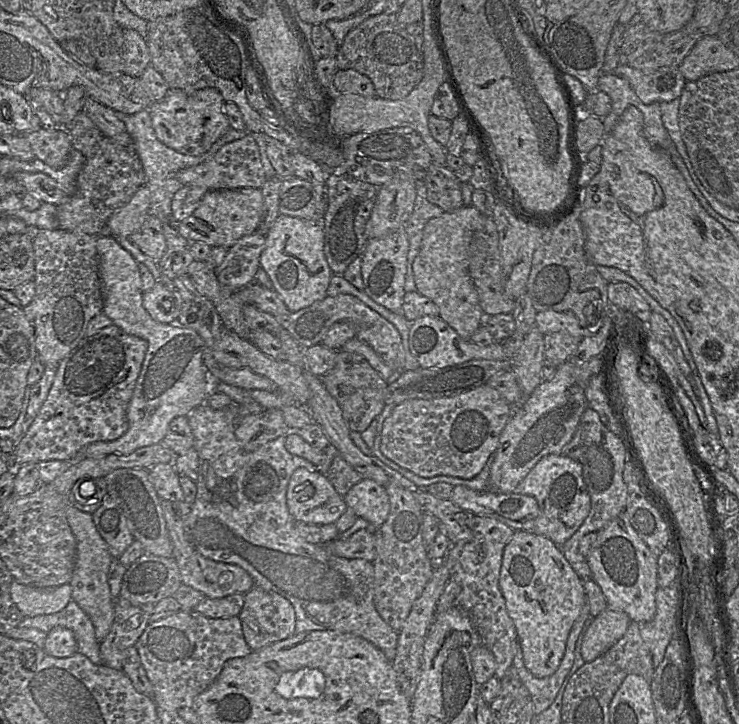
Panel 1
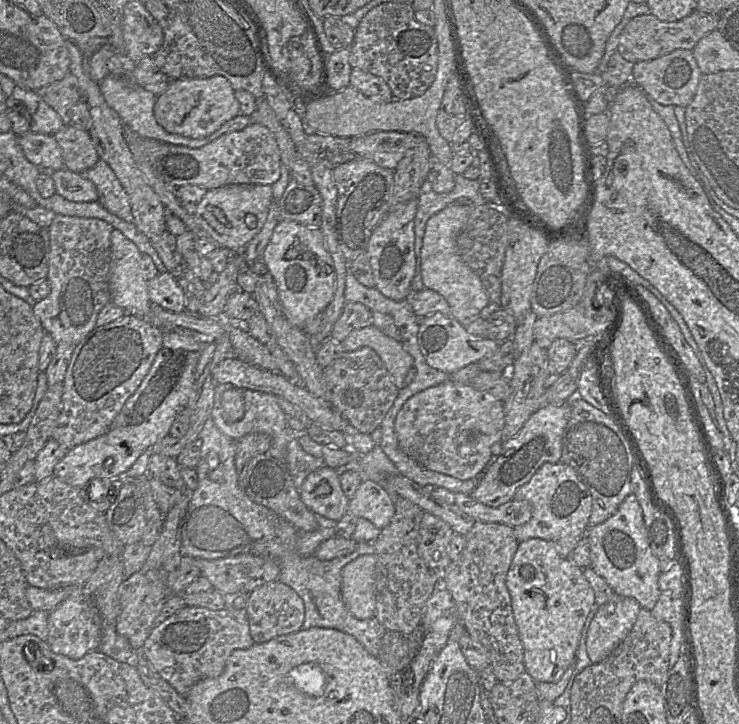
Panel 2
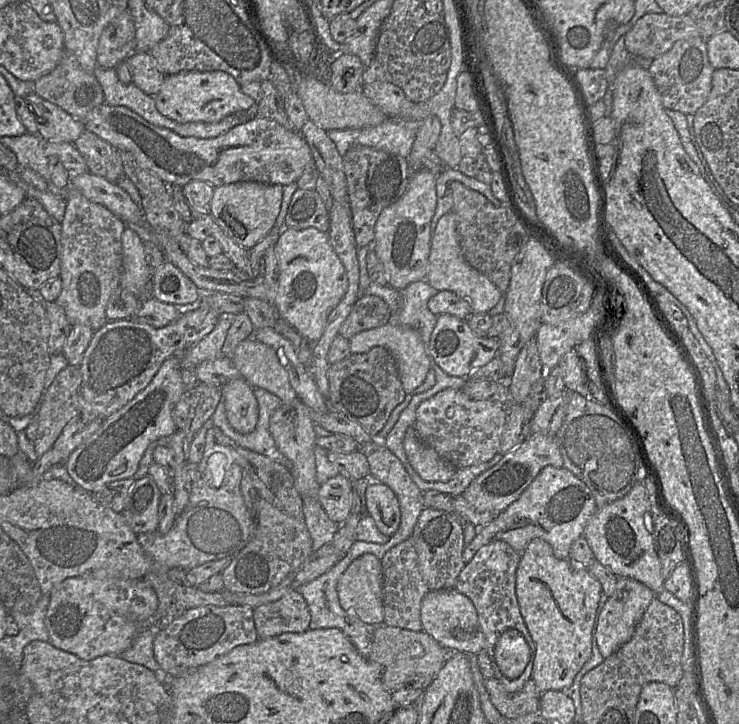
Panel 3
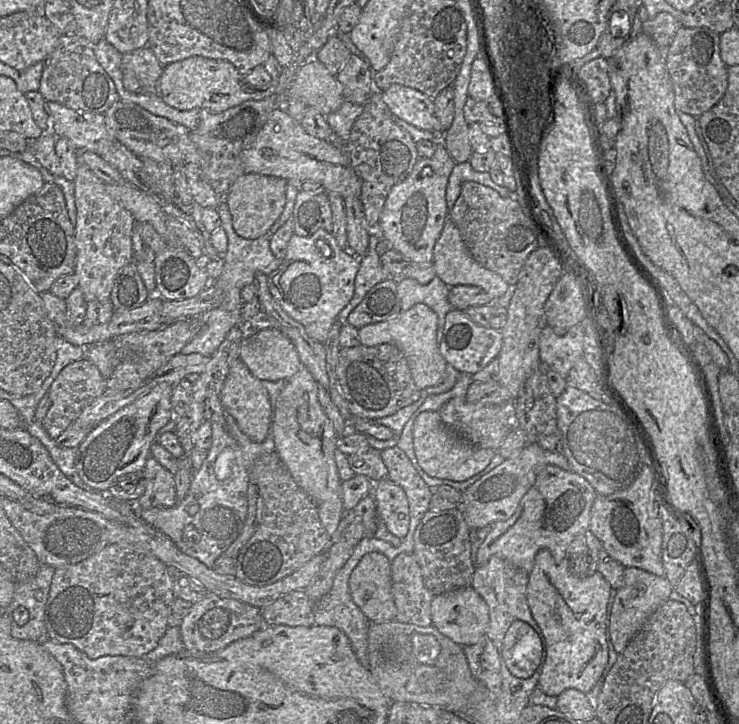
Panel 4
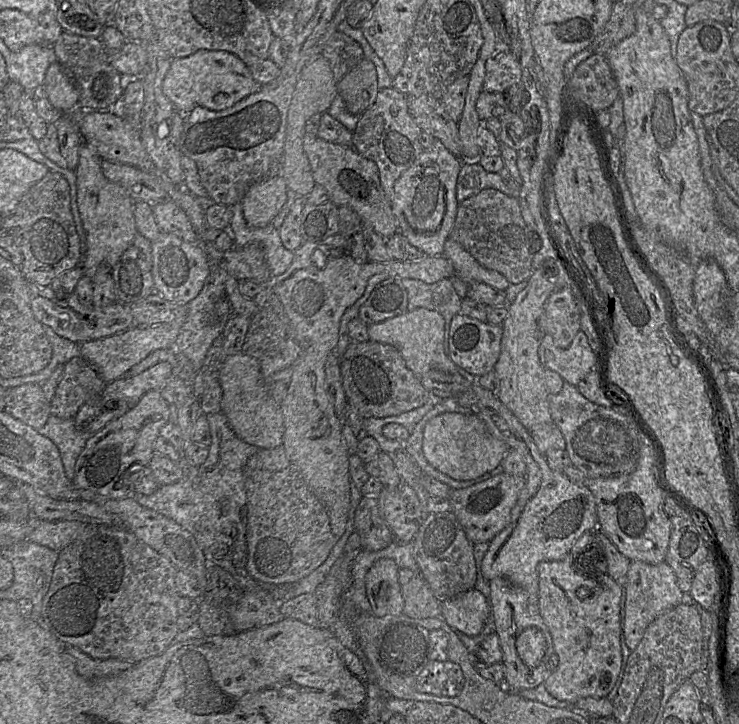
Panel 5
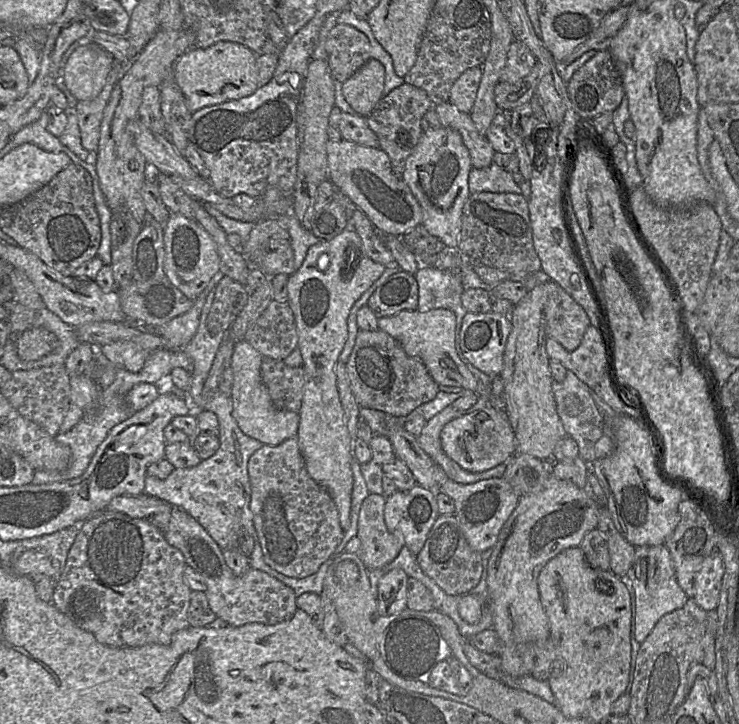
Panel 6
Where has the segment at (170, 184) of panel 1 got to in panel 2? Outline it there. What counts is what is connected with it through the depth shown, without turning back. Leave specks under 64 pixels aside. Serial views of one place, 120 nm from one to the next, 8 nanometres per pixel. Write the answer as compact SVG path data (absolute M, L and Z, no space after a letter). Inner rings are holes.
M108 73L108 75L104 77L98 84L100 92L106 104L118 114L123 125L128 126L132 131L138 133L141 137L144 138L152 138L174 145L200 148L226 133L242 130L252 123L252 119L250 116L238 114L231 120L225 122L215 132L206 137L198 139L184 137L179 134L167 132L156 122L153 114L153 106L156 96L153 95L151 92L148 92L142 87L138 86L129 76L112 75Z

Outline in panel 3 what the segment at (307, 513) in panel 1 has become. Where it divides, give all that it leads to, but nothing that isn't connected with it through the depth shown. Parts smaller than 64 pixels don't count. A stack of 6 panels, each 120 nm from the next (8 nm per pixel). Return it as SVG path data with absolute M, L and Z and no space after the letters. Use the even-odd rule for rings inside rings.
M338 474L321 484L318 502L333 522L341 525L351 514L353 483Z

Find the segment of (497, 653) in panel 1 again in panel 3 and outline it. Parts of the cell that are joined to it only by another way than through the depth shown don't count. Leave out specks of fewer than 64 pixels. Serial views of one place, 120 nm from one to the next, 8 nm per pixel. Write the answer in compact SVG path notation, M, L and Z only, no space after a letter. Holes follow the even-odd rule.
M493 541L482 546L462 569L457 579L455 590L467 596L474 604L480 628L485 636L485 650L494 671L494 677L508 693L520 691L525 683L531 679L535 656L535 644L528 632L521 615L516 596L516 571L520 561L520 554L503 541ZM508 629L518 630L526 639L530 649L530 661L524 672L514 680L509 680L501 673L495 656L495 649L501 635Z

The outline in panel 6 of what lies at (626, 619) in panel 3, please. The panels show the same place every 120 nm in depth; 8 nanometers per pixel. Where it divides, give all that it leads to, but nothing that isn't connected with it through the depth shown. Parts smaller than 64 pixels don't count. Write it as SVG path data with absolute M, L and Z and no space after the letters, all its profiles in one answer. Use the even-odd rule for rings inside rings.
M665 544L656 546L638 546L635 548L630 569L624 577L620 577L627 585L632 601L632 636L642 643L651 633L659 619L665 614L683 608L689 597L677 583L674 565L669 549Z

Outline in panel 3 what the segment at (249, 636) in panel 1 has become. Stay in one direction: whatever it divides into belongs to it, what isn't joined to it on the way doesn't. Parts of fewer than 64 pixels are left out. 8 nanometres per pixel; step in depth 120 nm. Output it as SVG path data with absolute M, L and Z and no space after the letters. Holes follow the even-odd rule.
M297 590L280 599L262 604L253 611L258 638L270 638L282 633L300 633L309 628L311 615L307 602Z

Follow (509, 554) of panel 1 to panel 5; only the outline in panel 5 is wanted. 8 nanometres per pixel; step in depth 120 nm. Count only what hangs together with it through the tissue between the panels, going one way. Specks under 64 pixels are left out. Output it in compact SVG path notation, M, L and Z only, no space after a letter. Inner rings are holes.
M569 554L563 560L541 561L537 565L539 612L551 634L553 648L558 656L556 669L543 684L552 697L570 705L586 697L606 698L617 682L622 664L620 602L623 587L607 573L598 572L597 568L594 569L599 576L583 570L583 563L580 564L580 568L578 566L579 557L582 558L584 555L578 554L575 557ZM580 587L589 590L589 597L581 599L577 596L577 590Z

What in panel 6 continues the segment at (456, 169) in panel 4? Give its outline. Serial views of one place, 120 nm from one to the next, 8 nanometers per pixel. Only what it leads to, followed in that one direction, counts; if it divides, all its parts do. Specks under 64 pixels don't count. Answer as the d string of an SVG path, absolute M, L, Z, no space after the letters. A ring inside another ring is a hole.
M494 163L481 169L472 168L468 175L468 189L470 194L476 192L521 194L521 189L514 182L512 173Z

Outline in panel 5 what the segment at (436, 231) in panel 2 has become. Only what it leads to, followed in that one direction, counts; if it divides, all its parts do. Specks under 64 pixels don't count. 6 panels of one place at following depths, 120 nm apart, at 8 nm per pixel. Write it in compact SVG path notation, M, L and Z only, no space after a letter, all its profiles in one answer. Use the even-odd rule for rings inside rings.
M451 238L444 243L443 256L450 260L455 274L467 283L485 283L498 290L506 290L509 286L508 280L501 273L482 266Z

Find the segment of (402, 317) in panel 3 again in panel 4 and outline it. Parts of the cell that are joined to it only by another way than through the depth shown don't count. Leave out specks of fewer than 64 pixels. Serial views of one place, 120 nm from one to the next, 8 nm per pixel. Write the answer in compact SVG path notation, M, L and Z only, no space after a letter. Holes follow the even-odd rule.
M436 276L428 284L421 284L411 278L400 279L397 283L401 311L409 310L416 304L425 304L436 313L438 317L437 333L439 342L442 338L445 316L453 309L448 302L450 288Z

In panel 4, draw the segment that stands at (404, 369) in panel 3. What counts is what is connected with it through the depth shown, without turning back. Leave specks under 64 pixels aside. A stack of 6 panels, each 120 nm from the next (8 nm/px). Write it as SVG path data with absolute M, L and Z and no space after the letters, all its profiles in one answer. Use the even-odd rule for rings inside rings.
M416 304L409 310L385 321L368 324L358 329L359 341L364 346L392 344L406 357L411 375L416 386L424 390L430 386L440 384L447 373L448 363L441 355L438 341L438 317L436 313L425 304Z

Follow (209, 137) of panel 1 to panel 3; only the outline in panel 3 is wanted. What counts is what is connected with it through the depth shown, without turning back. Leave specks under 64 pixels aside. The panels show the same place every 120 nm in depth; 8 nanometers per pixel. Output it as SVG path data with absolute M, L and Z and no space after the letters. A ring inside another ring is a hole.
M184 71L165 76L154 99L158 112L178 123L215 123L228 115L254 113L256 105L251 97L241 91L241 86L235 79L223 71Z

